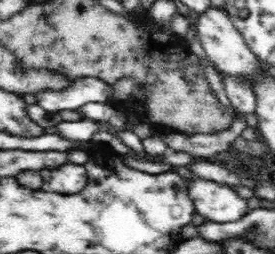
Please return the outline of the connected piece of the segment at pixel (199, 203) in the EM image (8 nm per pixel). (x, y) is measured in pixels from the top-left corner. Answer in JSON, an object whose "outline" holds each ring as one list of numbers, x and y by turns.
{"outline":[[197,177,187,183,189,198,193,200,195,213,215,223,239,221,250,209,247,200,240,197,233,188,216,181]]}

